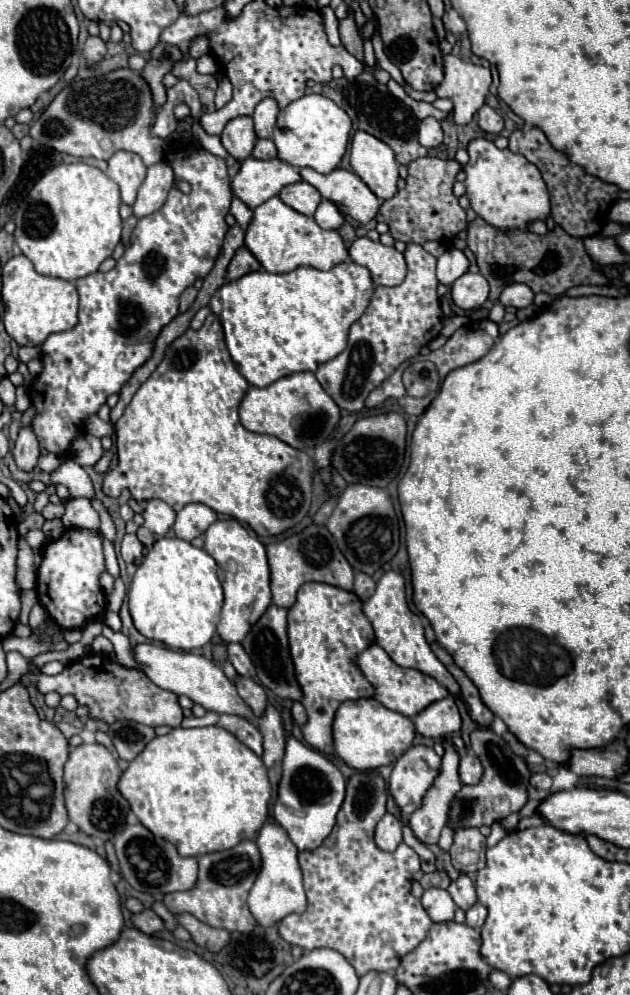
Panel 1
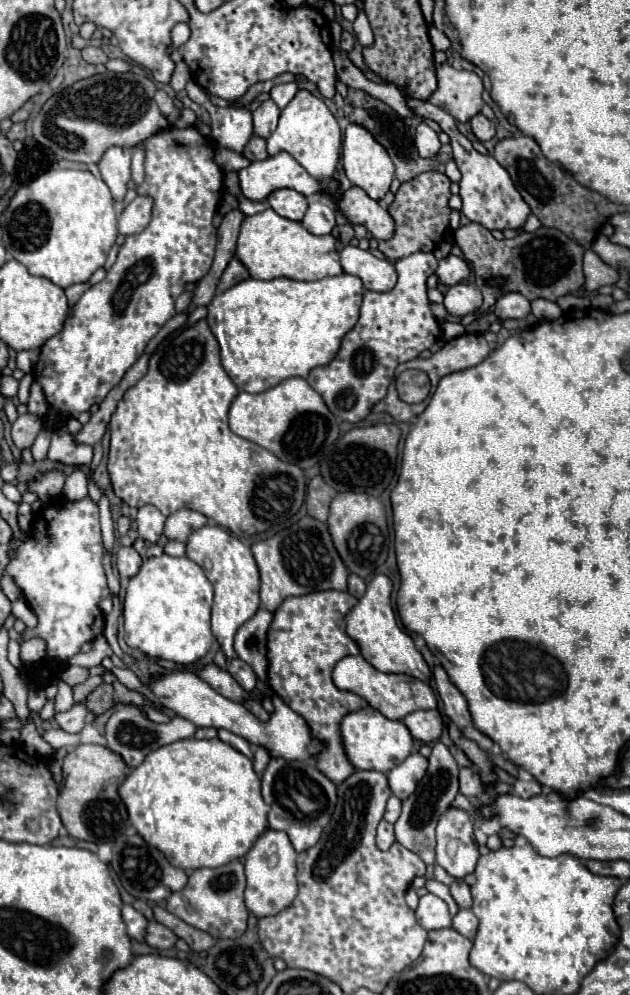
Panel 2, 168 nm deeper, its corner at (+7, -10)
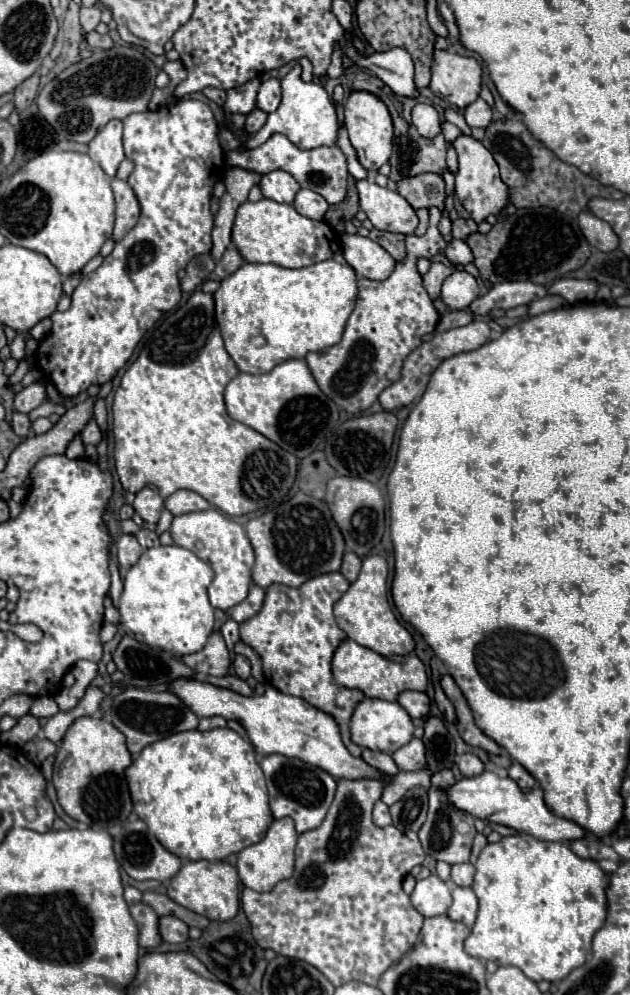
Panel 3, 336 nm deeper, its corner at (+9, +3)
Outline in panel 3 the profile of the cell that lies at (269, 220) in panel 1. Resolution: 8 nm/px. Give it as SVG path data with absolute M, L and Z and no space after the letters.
M262 198L260 202L244 202L234 220L232 242L246 262L272 262L284 268L304 268L328 258L340 250L334 230L324 222L304 218L290 204L278 204Z

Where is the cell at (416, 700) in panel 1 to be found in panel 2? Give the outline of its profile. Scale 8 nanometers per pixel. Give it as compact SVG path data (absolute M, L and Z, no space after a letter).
M360 655L344 657L334 667L332 679L334 679L334 685L338 689L350 691L350 693L356 693L356 695L364 697L370 703L370 707L378 709L388 719L404 719L408 713L412 713L416 709L436 709L436 695L434 695L434 691L428 683L424 683L416 677L410 677L410 675L394 675L394 673L376 671Z

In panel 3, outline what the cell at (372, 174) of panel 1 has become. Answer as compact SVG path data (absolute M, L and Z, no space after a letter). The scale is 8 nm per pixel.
M352 92L344 104L344 126L348 130L350 142L356 150L360 164L368 172L378 172L382 164L388 162L392 154L392 118L382 100L378 100L370 92Z

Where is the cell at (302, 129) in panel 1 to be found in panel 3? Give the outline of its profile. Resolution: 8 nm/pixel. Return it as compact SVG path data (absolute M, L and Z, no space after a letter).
M294 64L292 70L282 78L282 102L276 112L268 114L266 124L262 126L260 132L256 132L245 147L252 150L262 146L272 134L284 134L294 146L302 150L314 150L320 146L334 146L336 136L338 136L338 118L336 118L336 108L322 88L322 84L316 82L304 82L300 78L300 64Z

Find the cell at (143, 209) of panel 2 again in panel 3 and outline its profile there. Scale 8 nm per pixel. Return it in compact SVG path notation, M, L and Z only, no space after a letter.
M112 178L112 192L116 198L116 224L114 224L114 240L120 240L134 224L138 222L140 216L140 204L138 198L134 196L134 190L126 180Z

